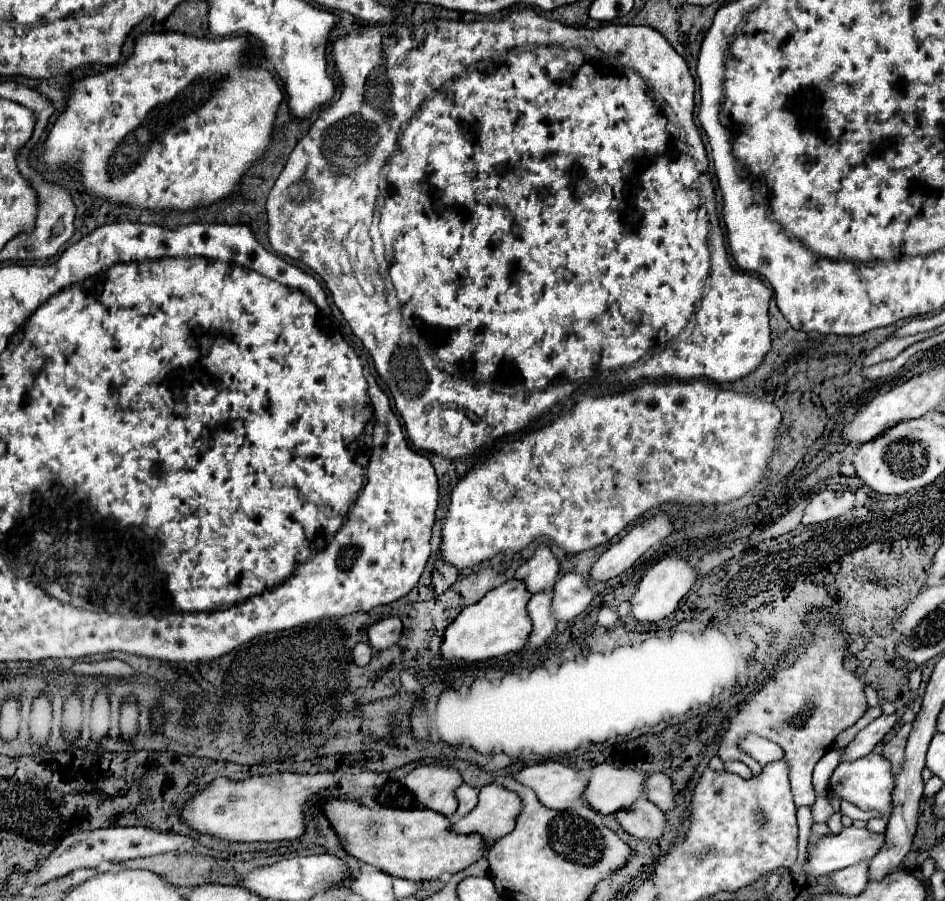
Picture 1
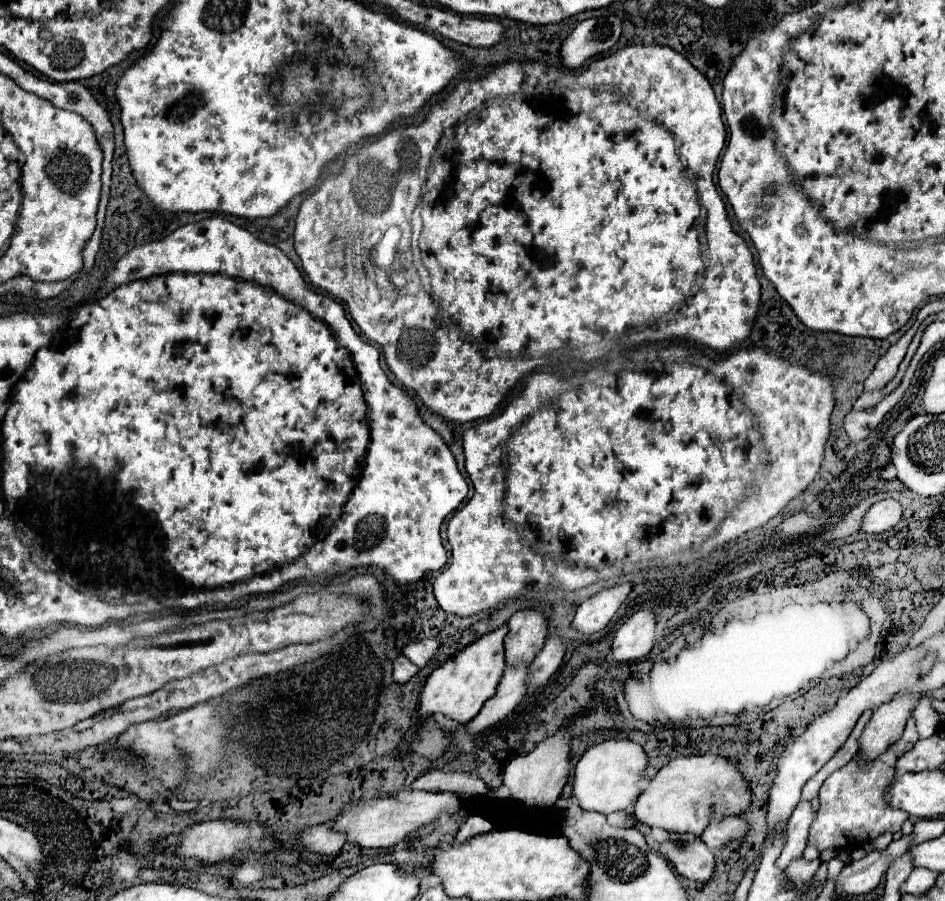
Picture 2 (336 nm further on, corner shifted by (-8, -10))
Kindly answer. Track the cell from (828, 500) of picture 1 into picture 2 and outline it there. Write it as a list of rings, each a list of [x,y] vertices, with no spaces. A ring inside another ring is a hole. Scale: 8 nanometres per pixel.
[[[884,499],[872,505],[864,517],[862,531],[866,533],[884,533],[892,529],[902,519],[904,507],[896,499]]]

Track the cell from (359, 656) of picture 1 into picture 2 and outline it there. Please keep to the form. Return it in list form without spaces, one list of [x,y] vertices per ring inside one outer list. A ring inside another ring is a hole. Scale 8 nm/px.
[[[398,655],[394,661],[394,679],[396,683],[408,683],[414,675],[418,675],[420,669],[404,655]]]

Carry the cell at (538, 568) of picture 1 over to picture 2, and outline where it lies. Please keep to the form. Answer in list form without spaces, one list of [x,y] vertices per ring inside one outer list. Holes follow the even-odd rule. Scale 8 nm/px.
[[[518,611],[516,615],[512,615],[512,619],[508,621],[508,635],[504,639],[504,651],[506,651],[506,665],[528,665],[540,651],[546,639],[546,619],[542,613],[538,611]]]

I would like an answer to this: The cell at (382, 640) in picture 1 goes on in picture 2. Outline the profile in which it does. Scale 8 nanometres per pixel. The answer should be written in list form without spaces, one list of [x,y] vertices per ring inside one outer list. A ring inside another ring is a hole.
[[[424,639],[424,641],[408,643],[402,653],[404,653],[414,665],[418,665],[418,667],[422,669],[422,667],[426,667],[426,665],[434,659],[434,655],[438,653],[438,649],[440,649],[440,643],[438,643],[436,639]]]

